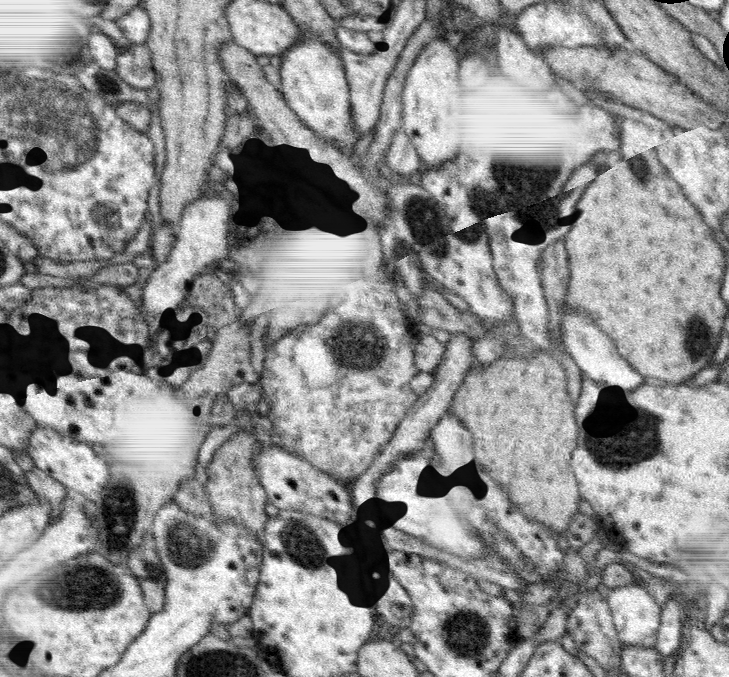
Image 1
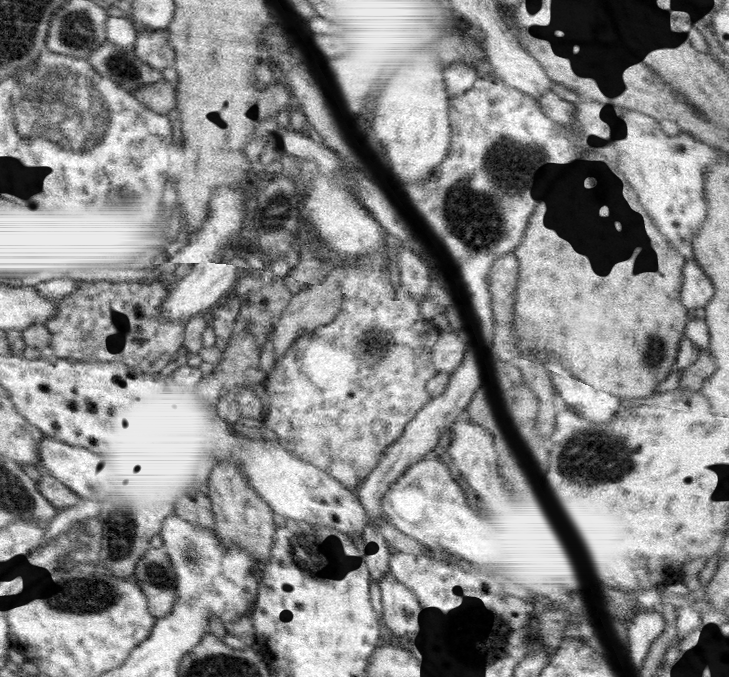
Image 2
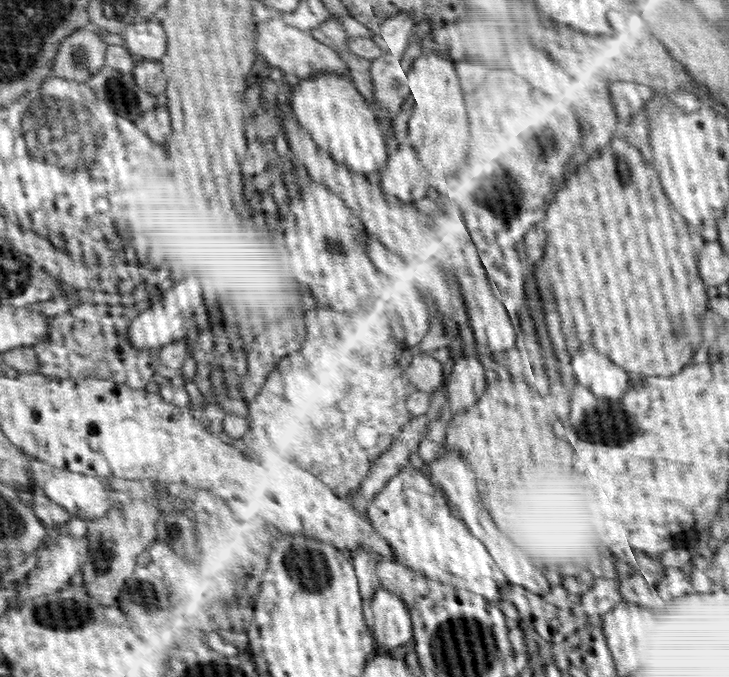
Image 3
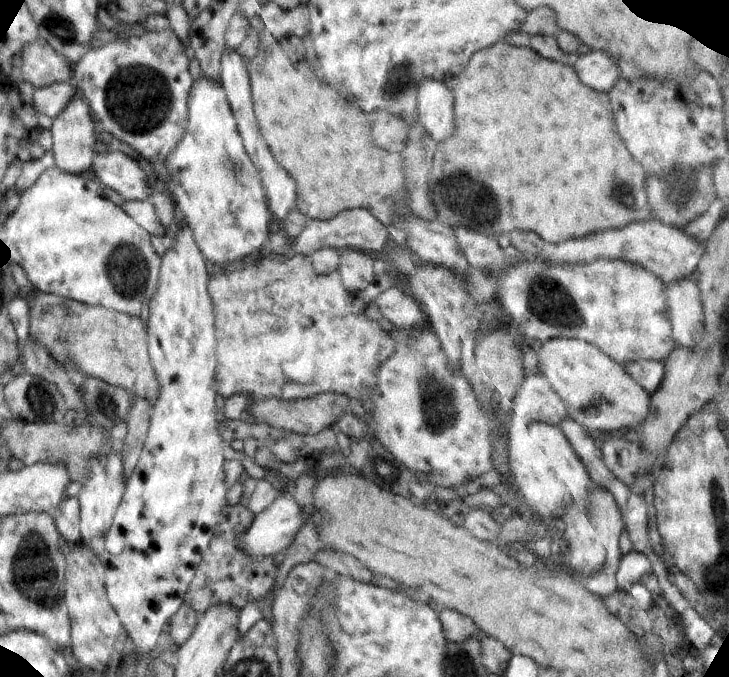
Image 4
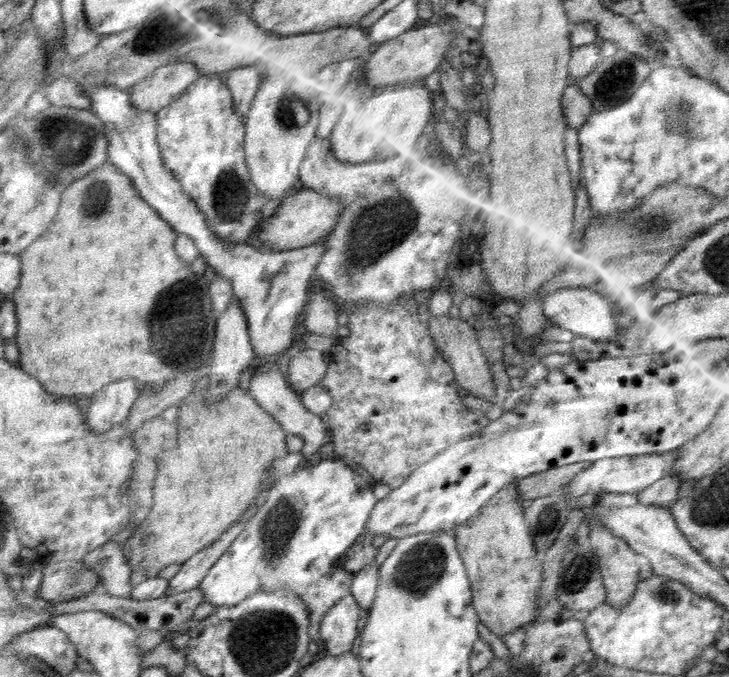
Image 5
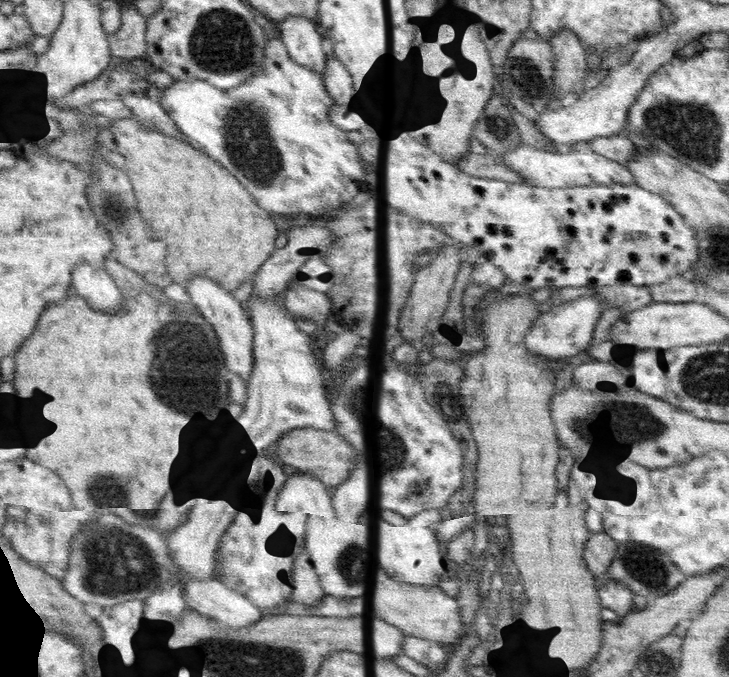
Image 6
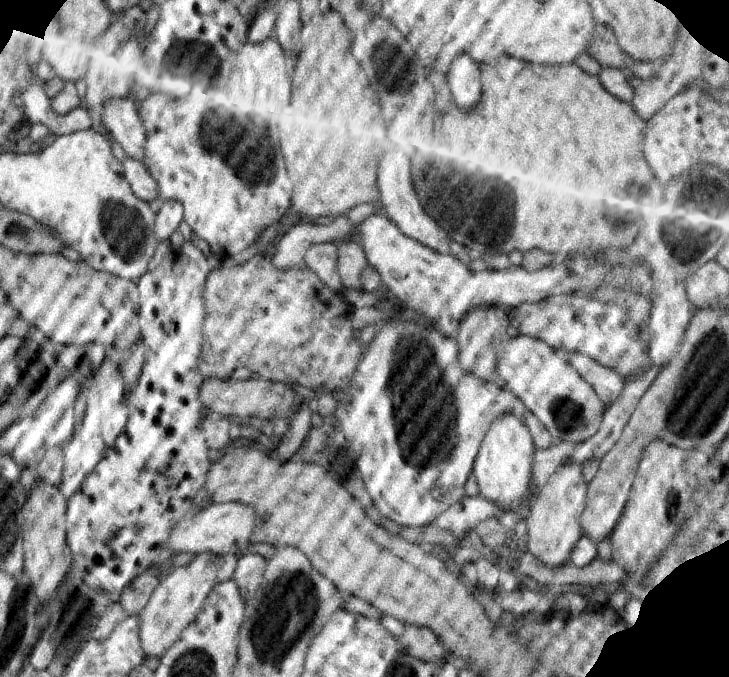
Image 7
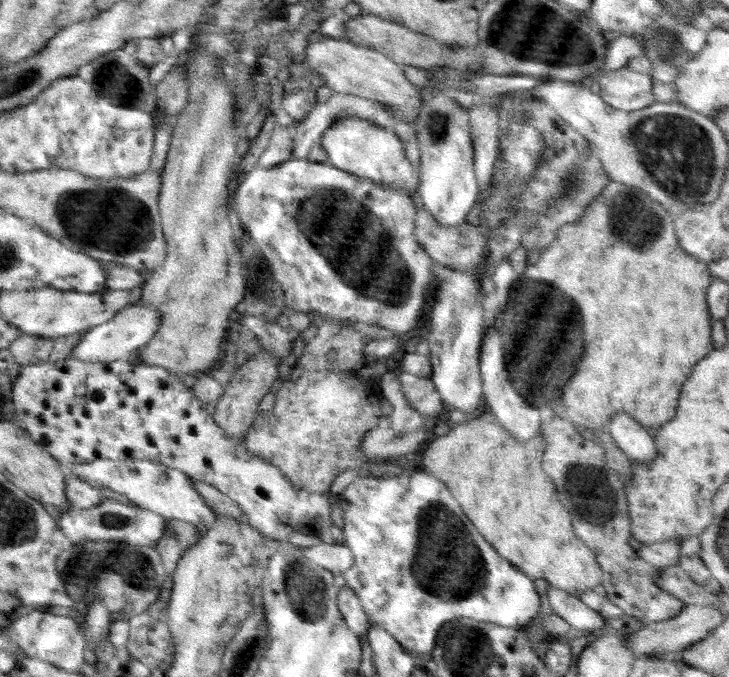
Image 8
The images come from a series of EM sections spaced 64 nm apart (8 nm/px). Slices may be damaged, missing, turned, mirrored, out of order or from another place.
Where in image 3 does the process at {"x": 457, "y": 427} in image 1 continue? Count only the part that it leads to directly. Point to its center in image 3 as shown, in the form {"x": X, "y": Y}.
{"x": 451, "y": 473}

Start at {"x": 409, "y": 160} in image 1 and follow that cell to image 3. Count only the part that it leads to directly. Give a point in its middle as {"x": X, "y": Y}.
{"x": 404, "y": 179}

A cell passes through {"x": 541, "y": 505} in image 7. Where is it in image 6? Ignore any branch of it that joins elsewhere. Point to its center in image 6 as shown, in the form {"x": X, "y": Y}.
{"x": 423, "y": 611}

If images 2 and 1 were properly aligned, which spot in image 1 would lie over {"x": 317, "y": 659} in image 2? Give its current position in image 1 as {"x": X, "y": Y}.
{"x": 314, "y": 654}

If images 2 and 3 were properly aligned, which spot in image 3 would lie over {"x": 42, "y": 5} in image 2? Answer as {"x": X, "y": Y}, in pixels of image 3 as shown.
{"x": 44, "y": 31}

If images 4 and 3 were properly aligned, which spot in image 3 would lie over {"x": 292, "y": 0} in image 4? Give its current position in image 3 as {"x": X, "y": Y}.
{"x": 639, "y": 584}

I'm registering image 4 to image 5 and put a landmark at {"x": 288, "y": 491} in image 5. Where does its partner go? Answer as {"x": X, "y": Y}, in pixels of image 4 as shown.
{"x": 256, "y": 191}

